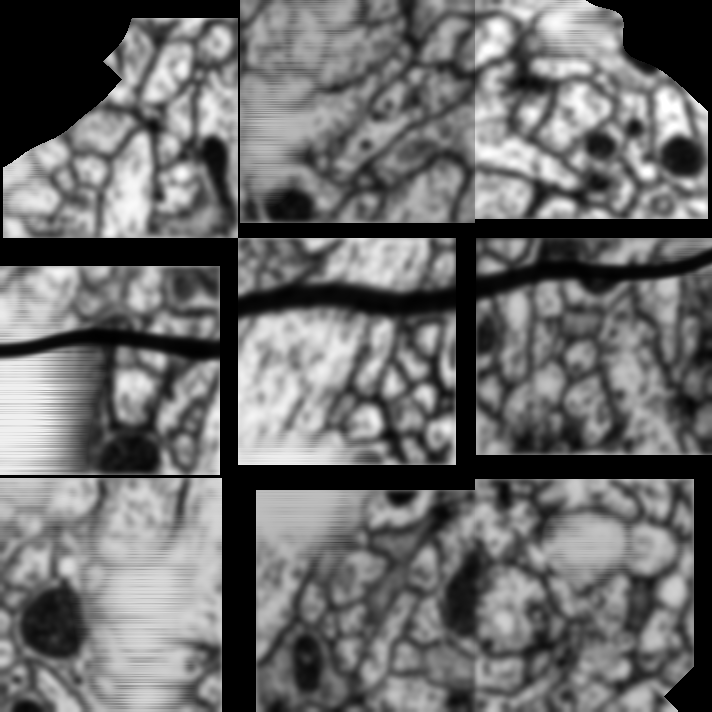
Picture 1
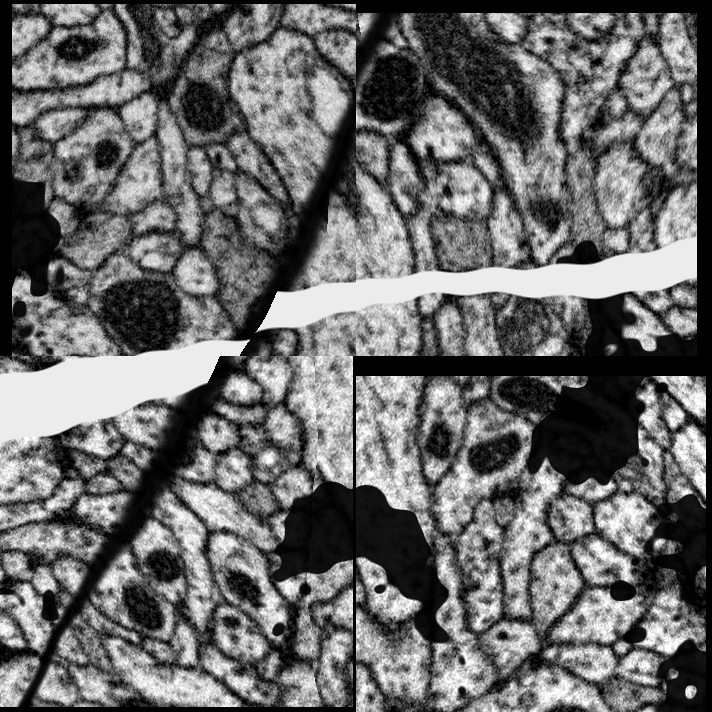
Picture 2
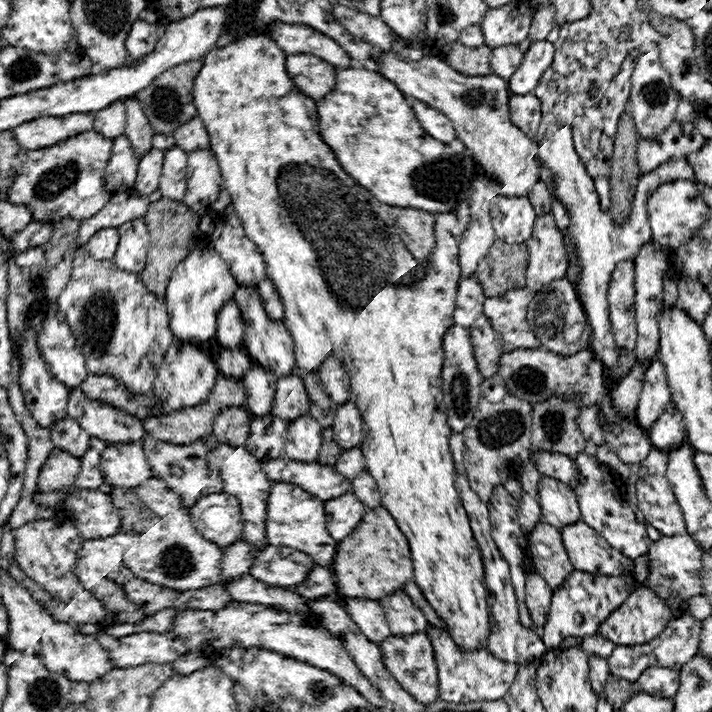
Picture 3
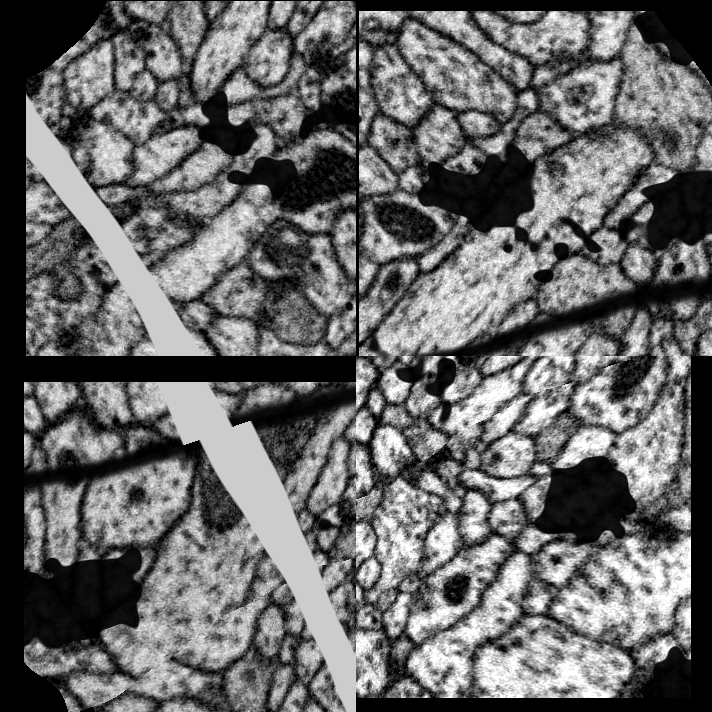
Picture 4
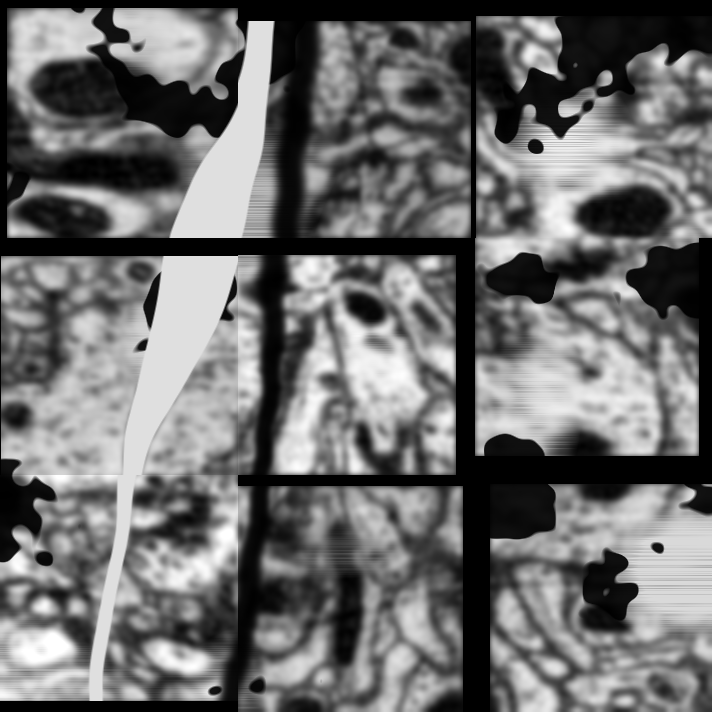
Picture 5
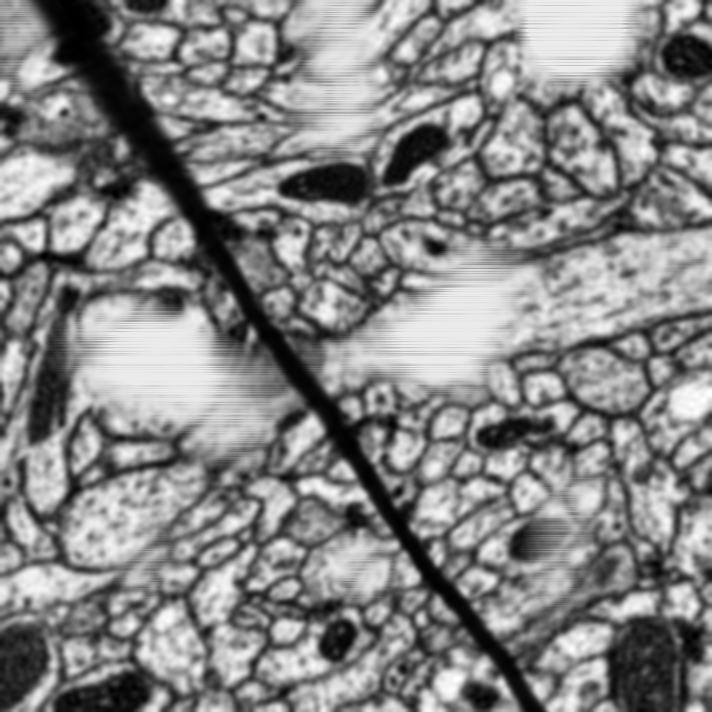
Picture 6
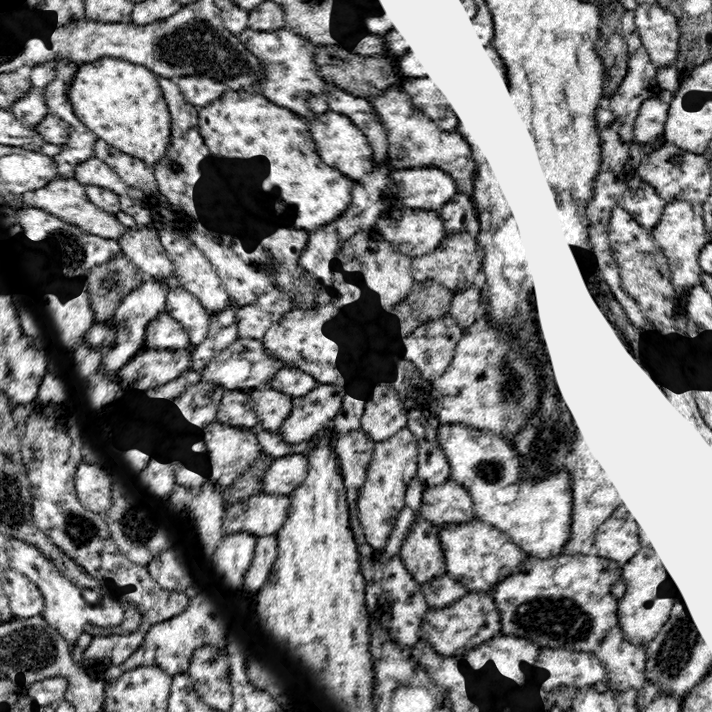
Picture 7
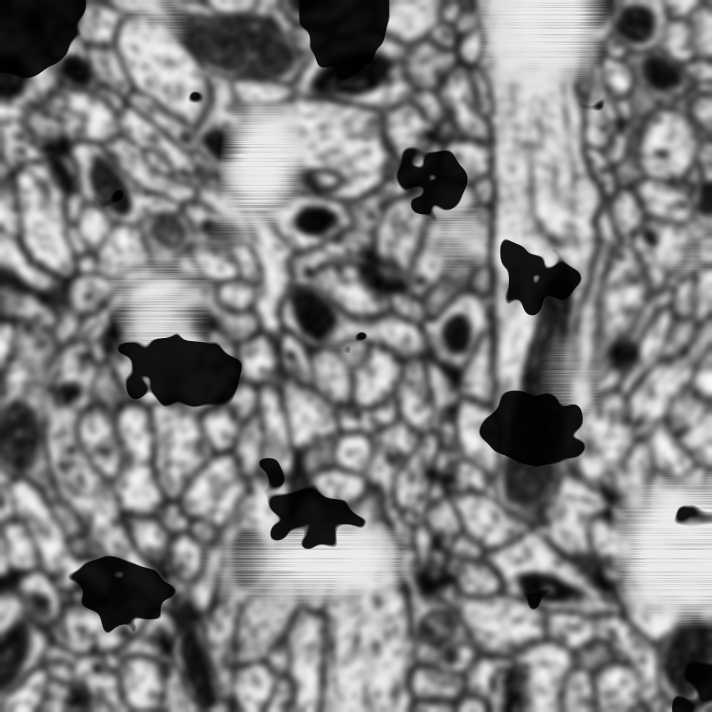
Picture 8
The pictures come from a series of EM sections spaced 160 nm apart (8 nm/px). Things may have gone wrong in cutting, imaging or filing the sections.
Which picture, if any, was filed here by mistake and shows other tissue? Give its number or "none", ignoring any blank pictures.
5

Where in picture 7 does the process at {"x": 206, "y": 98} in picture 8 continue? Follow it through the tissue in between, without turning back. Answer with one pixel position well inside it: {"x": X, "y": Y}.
{"x": 122, "y": 104}

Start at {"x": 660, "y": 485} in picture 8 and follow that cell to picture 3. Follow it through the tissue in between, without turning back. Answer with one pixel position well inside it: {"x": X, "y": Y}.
{"x": 692, "y": 379}

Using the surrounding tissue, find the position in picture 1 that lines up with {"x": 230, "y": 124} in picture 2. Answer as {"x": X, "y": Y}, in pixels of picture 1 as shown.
{"x": 306, "y": 652}

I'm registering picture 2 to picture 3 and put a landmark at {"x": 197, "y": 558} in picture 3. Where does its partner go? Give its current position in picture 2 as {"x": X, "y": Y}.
{"x": 142, "y": 592}

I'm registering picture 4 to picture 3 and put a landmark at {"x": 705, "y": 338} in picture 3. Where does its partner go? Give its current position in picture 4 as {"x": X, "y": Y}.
{"x": 177, "y": 70}

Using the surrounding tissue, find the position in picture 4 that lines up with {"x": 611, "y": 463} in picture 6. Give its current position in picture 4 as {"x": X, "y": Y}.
{"x": 641, "y": 319}

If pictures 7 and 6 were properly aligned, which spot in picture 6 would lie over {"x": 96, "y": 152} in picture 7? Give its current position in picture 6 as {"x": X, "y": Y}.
{"x": 161, "y": 556}

